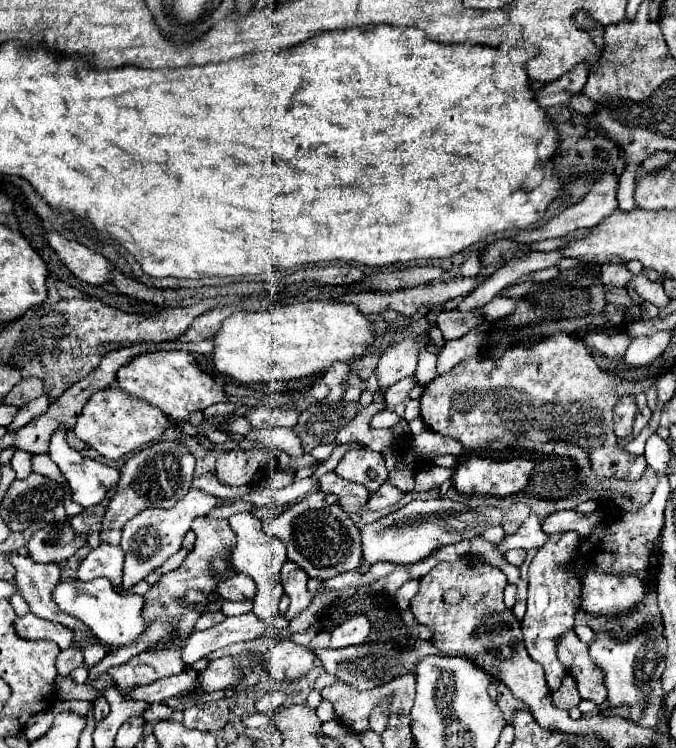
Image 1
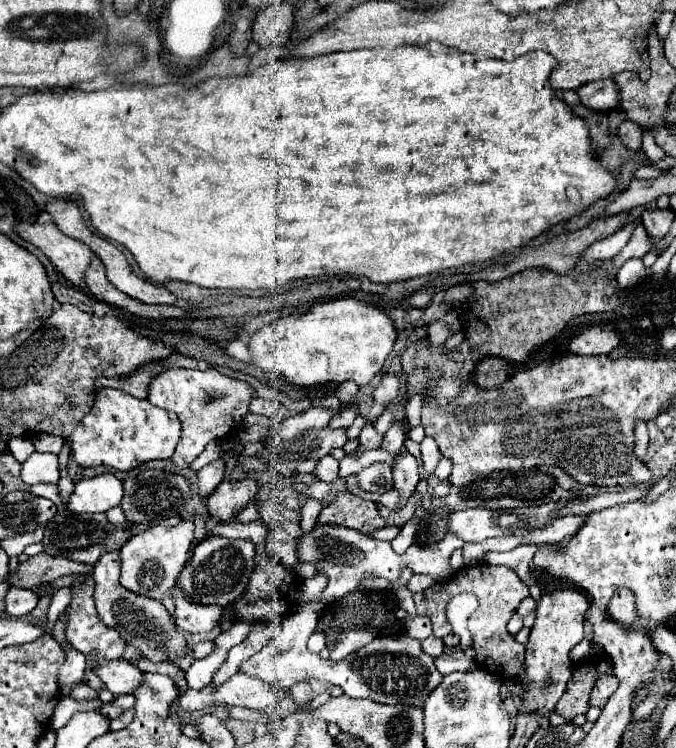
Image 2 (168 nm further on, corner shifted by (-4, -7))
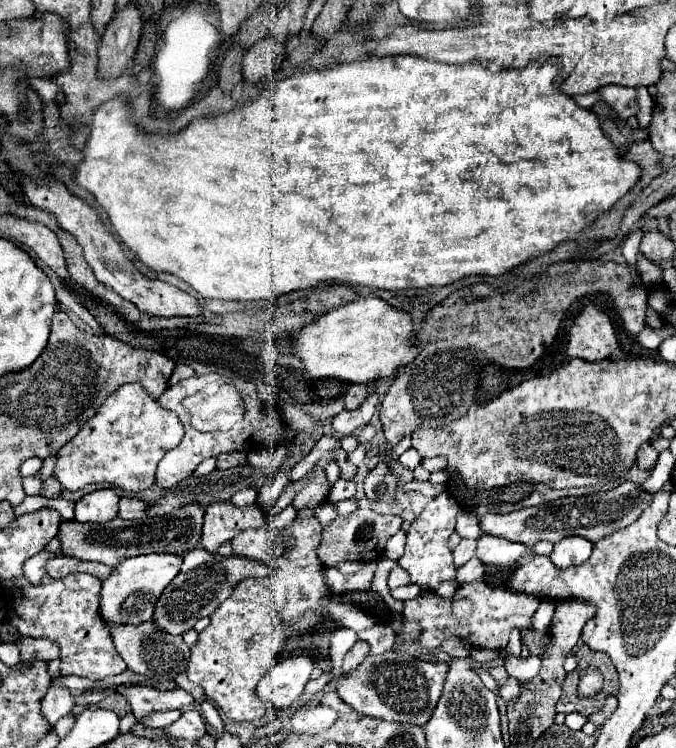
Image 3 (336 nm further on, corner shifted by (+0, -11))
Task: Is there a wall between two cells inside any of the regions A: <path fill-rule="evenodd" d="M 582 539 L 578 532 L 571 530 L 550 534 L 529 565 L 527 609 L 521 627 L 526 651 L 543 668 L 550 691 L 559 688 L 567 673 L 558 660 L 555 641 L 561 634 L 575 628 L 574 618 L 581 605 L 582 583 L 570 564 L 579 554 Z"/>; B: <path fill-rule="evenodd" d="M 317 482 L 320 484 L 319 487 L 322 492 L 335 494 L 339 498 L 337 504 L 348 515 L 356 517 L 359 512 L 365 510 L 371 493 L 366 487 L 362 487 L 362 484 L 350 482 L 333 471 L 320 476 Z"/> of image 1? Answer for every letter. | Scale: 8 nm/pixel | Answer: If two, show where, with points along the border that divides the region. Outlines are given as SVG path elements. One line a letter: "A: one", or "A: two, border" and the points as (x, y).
A: one
B: one

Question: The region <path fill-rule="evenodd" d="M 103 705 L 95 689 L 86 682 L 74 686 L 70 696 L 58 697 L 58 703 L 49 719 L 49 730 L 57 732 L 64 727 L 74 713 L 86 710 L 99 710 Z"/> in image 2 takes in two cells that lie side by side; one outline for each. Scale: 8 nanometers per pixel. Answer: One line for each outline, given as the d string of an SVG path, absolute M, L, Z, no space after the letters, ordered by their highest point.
M83 682L79 686L74 686L69 697L72 697L76 701L86 702L98 699L98 693L95 689L89 687L86 682Z
M58 697L58 703L49 719L49 730L57 732L64 727L74 713L86 710L99 710L103 705L100 699L92 701L76 701L72 697Z

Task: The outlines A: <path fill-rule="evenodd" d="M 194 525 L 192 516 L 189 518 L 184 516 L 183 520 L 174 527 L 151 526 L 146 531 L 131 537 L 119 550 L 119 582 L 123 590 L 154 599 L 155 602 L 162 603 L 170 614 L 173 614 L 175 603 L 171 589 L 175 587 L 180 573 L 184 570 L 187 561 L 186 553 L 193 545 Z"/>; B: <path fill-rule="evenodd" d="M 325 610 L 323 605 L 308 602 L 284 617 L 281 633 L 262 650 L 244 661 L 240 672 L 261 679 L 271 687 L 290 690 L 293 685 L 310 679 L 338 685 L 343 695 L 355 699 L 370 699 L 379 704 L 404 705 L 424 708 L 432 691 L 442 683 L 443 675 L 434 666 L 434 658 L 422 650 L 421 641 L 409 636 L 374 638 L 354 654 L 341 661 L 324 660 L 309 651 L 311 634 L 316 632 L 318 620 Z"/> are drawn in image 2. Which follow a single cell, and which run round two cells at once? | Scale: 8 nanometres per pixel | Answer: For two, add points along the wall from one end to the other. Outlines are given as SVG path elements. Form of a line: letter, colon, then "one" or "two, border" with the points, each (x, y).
A: one
B: one

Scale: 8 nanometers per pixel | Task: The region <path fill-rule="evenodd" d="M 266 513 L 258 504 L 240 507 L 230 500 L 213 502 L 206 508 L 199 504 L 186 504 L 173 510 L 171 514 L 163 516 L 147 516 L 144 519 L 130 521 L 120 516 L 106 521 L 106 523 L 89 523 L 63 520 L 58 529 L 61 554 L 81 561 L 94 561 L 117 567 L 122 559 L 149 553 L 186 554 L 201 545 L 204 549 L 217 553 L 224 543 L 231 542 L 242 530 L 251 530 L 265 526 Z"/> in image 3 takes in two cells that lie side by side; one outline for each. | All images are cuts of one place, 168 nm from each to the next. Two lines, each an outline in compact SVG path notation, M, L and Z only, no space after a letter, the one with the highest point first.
M230 500L210 503L205 508L200 545L217 553L221 545L231 542L240 531L265 526L266 519L258 504L240 507Z
M186 504L173 510L171 514L163 516L147 516L144 519L130 521L120 516L106 521L106 523L89 523L63 520L58 529L61 554L81 561L94 561L117 567L122 559L149 553L186 554L194 550L201 542L205 507L199 504Z

